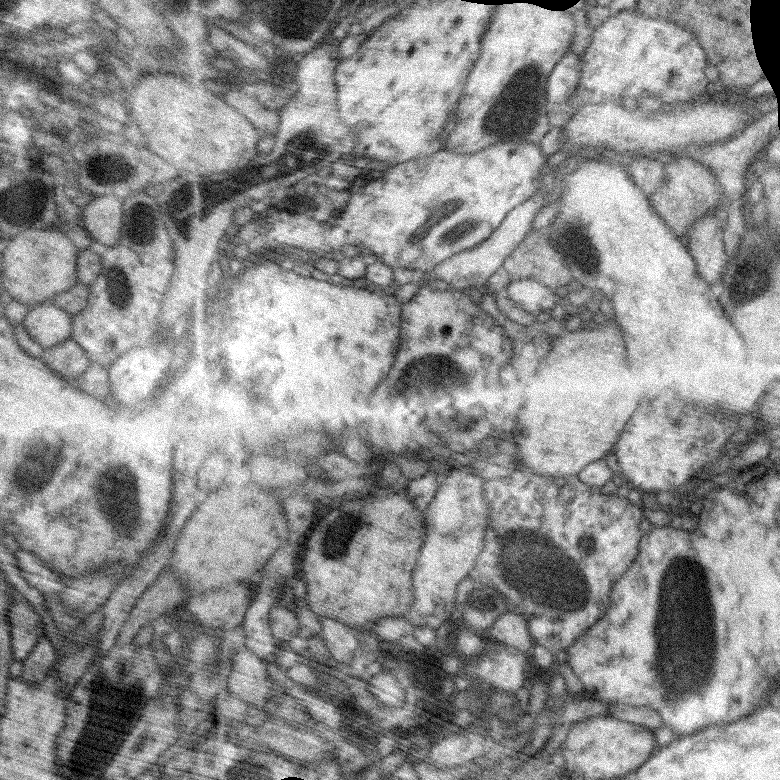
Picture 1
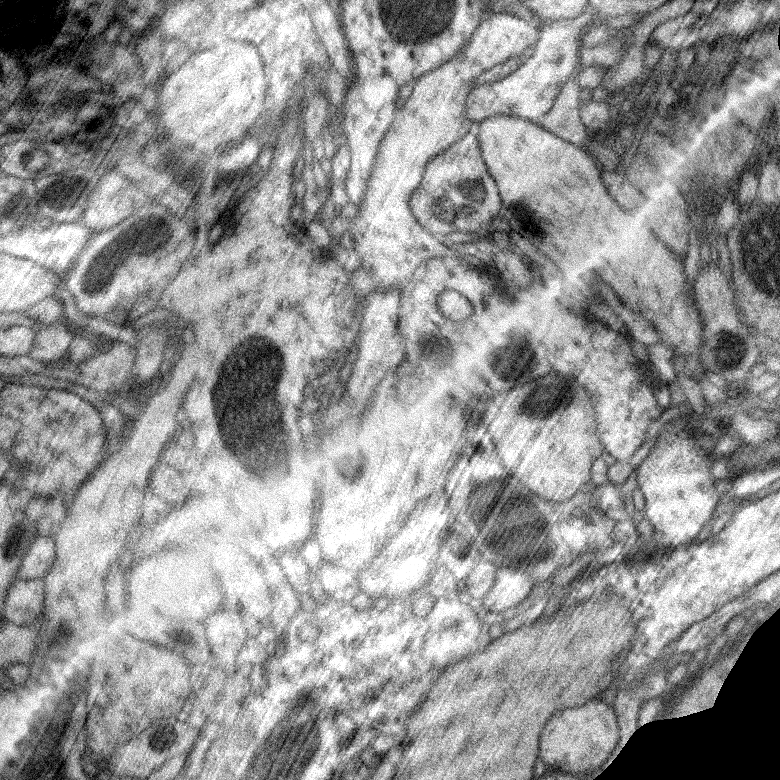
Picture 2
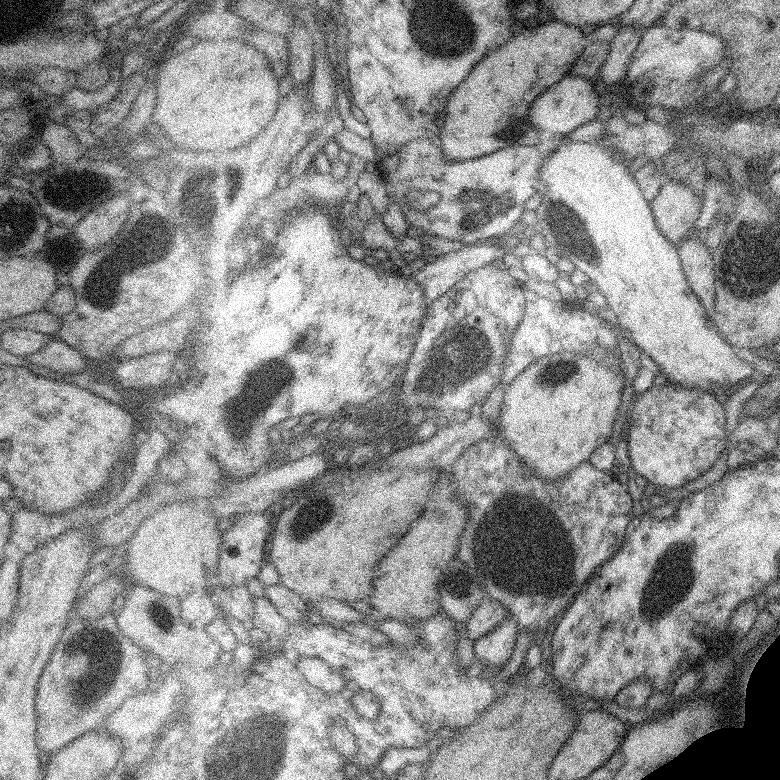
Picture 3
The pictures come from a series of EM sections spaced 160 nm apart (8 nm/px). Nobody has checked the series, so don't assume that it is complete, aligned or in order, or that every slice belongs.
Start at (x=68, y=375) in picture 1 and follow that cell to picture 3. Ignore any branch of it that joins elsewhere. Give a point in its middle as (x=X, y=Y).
(x=59, y=358)

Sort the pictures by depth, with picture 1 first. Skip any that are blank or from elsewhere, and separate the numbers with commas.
1, 3, 2

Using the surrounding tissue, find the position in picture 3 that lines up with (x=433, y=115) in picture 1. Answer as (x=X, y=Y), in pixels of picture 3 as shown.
(x=440, y=106)

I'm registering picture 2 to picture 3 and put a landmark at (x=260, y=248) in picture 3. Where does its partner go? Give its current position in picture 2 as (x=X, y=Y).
(x=232, y=228)

